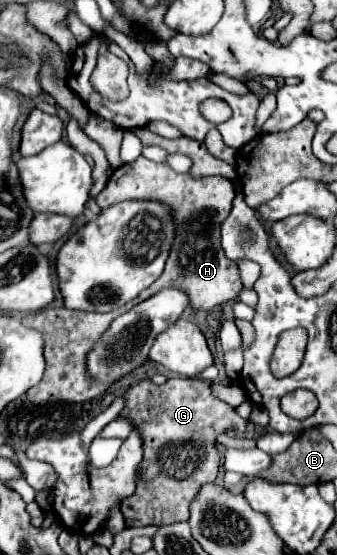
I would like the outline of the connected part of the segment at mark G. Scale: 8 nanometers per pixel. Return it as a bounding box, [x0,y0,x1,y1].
[120,378,248,526]

